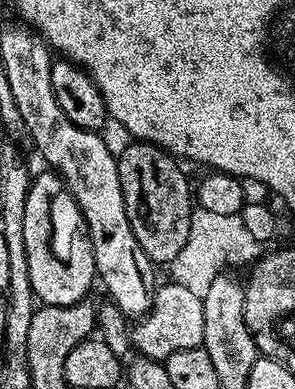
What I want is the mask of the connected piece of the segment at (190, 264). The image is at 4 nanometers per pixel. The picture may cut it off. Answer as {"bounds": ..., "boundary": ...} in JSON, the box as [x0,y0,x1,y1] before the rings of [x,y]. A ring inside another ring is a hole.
{"bounds":[169,206,263,297],"boundary":[[[197,206],[193,208],[190,232],[187,235],[186,246],[169,262],[169,277],[173,284],[189,289],[194,295],[204,297],[210,291],[210,286],[230,257],[241,259],[246,265],[253,264],[263,256],[263,242],[254,238],[247,230],[241,214],[223,215],[214,214],[207,209]]]}

